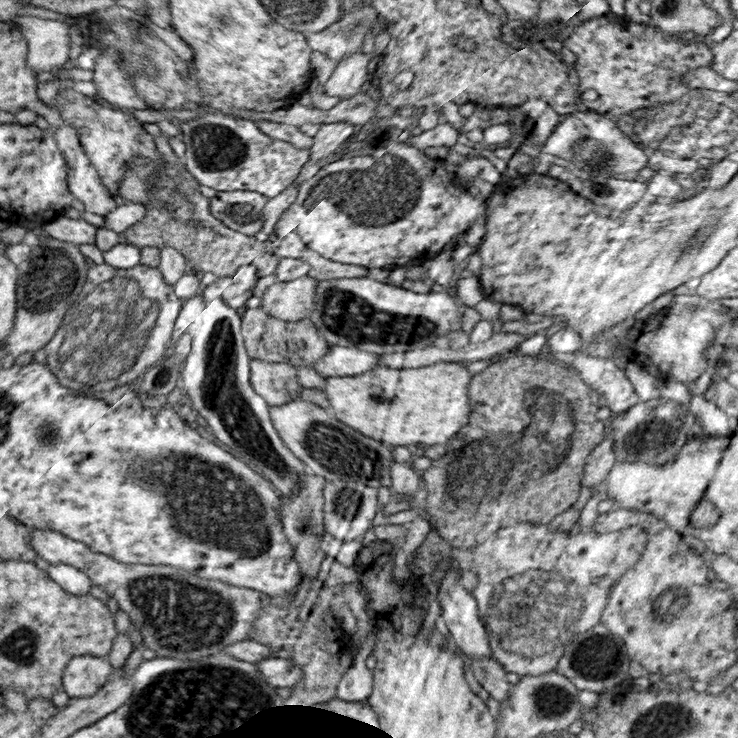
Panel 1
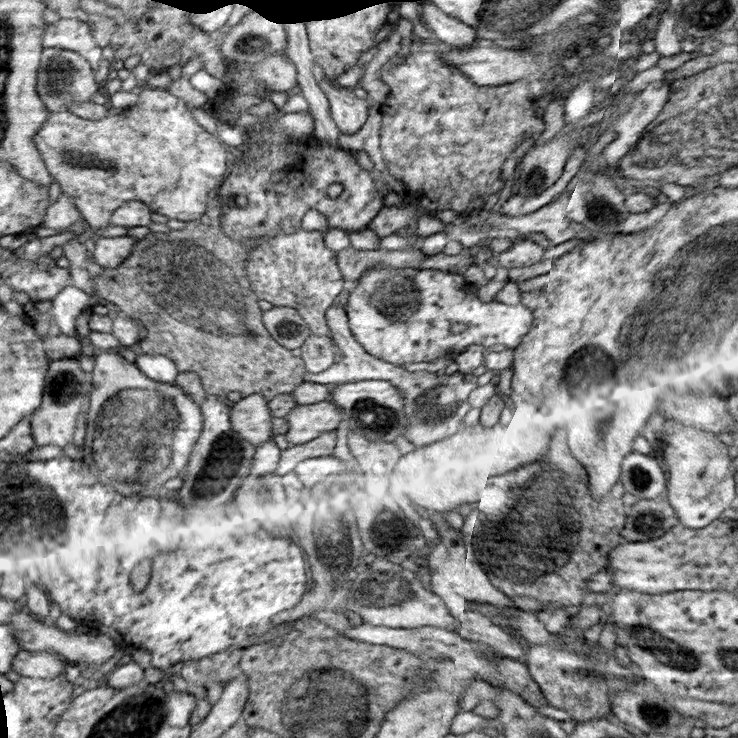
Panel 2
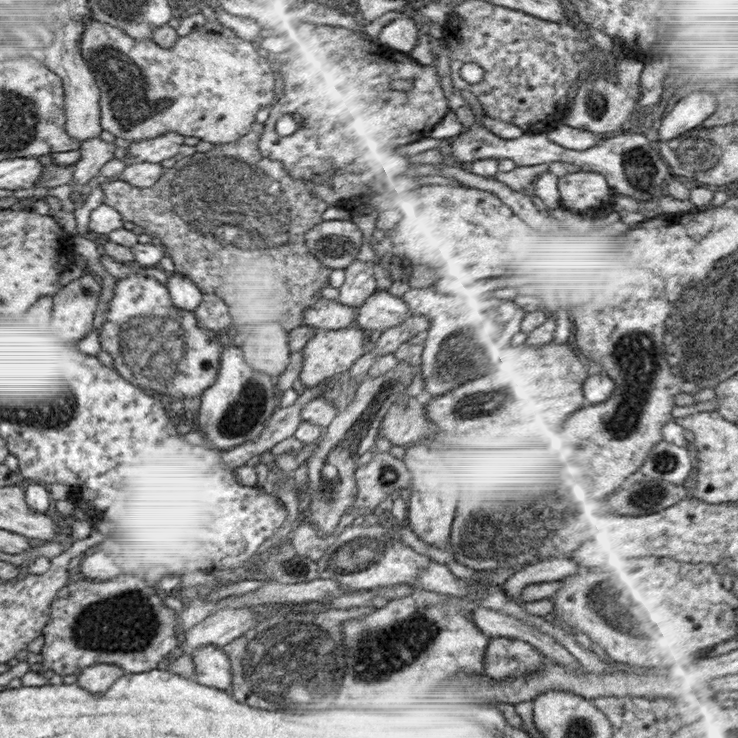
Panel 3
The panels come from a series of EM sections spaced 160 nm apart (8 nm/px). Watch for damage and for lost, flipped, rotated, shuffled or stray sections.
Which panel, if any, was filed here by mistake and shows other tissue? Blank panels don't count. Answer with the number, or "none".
none

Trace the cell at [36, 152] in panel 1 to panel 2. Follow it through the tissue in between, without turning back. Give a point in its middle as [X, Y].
[41, 279]

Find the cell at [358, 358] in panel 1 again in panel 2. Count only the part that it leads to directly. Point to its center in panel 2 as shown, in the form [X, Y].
[312, 470]

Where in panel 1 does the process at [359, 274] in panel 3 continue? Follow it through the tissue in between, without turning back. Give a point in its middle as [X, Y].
[273, 209]

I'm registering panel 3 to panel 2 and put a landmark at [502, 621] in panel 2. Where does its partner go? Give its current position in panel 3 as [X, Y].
[473, 601]

